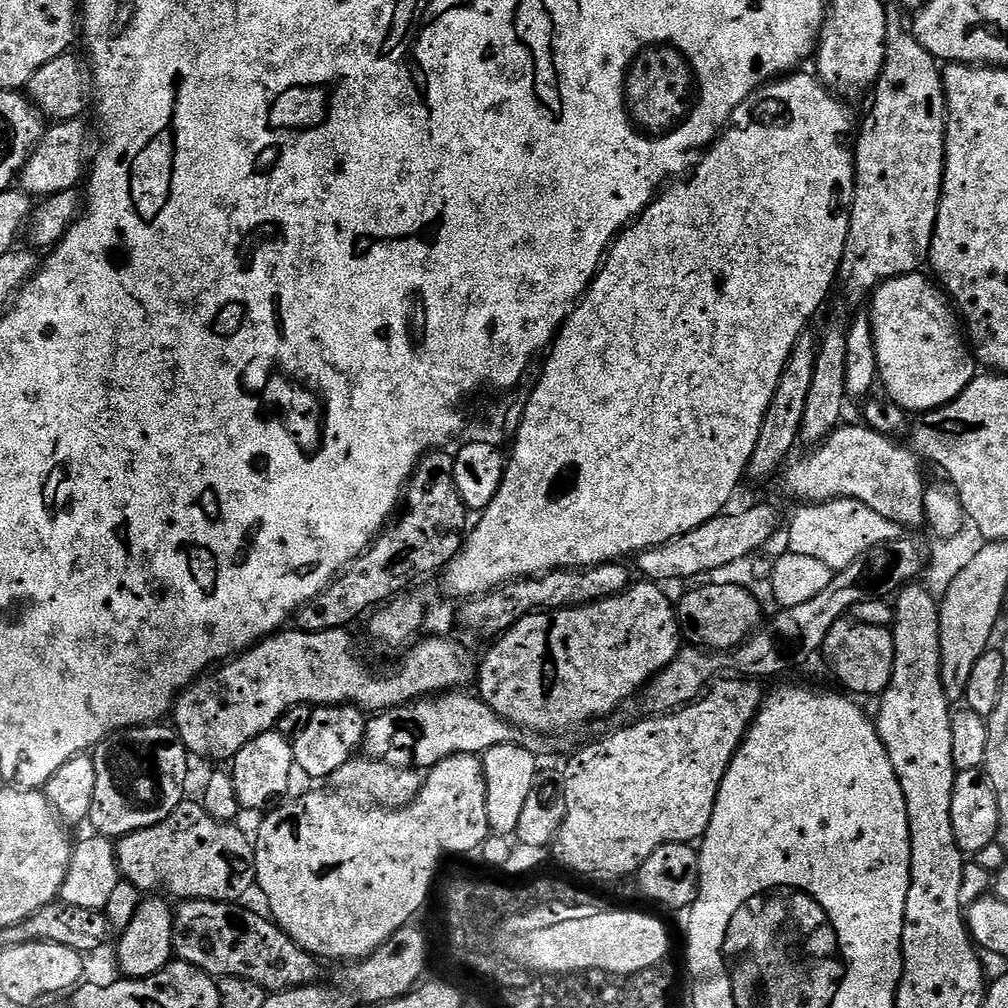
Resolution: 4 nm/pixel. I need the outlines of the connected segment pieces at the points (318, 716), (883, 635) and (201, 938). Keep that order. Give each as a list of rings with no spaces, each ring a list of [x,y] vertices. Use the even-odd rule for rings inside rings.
[[[325,704],[312,708],[310,722],[302,734],[291,737],[292,763],[312,780],[327,781],[328,776],[355,757],[364,736],[366,716],[355,704]]]
[[[845,618],[830,626],[822,657],[828,668],[845,684],[849,693],[860,696],[879,697],[888,688],[894,670],[894,638],[888,628],[863,624],[855,618]],[[852,691],[852,692],[851,692]],[[860,695],[860,696],[859,696]]]
[[[186,900],[177,903],[172,918],[172,950],[177,960],[201,968],[213,978],[237,976],[258,982],[269,993],[301,988],[321,979],[321,961],[291,940],[267,915],[259,916],[239,903]]]

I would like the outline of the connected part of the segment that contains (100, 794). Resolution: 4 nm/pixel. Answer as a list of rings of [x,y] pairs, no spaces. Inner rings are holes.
[[[163,723],[141,724],[106,736],[94,749],[94,802],[88,820],[101,836],[119,838],[162,822],[185,799],[184,783],[188,780],[190,753],[180,740],[175,727],[163,728]]]

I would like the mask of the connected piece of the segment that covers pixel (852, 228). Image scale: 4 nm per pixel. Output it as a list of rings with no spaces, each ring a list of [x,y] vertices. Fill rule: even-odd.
[[[890,2],[885,5],[884,69],[874,85],[876,97],[872,100],[872,109],[864,125],[861,128],[859,125],[854,140],[856,193],[852,199],[846,250],[838,273],[839,283],[844,283],[844,292],[852,304],[860,304],[863,300],[865,303],[885,280],[913,275],[919,269],[916,267],[929,259],[944,181],[944,125],[948,106],[944,103],[942,68],[936,57],[930,55],[909,31],[906,20],[904,24],[903,9],[899,3],[896,4]]]

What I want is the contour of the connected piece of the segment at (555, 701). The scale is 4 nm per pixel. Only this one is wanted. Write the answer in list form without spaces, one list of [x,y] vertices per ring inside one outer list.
[[[636,582],[633,583],[630,587],[628,587],[624,592],[619,592],[616,596],[611,596],[610,598],[606,598],[605,600],[599,600],[598,602],[594,602],[593,604],[584,604],[580,608],[559,608],[556,612],[549,612],[547,610],[543,612],[533,612],[531,616],[527,616],[526,618],[522,618],[519,620],[516,625],[512,628],[508,629],[507,632],[504,633],[503,636],[499,637],[495,641],[496,644],[492,649],[489,650],[488,653],[484,656],[484,661],[481,664],[478,664],[478,680],[480,676],[480,690],[478,690],[478,696],[484,700],[486,706],[490,706],[490,710],[494,710],[497,714],[502,717],[504,720],[510,721],[512,724],[517,724],[519,728],[529,728],[532,732],[543,732],[545,734],[560,734],[563,733],[563,728],[576,728],[579,724],[584,724],[587,720],[596,720],[599,716],[608,716],[611,714],[615,708],[620,708],[624,703],[627,702],[628,699],[635,697],[637,693],[643,689],[644,685],[648,683],[649,680],[652,679],[653,676],[659,674],[666,665],[671,662],[671,660],[680,653],[682,647],[682,633],[680,631],[680,624],[676,621],[676,609],[674,607],[673,601],[668,601],[668,596],[663,592],[661,585],[656,582]]]

